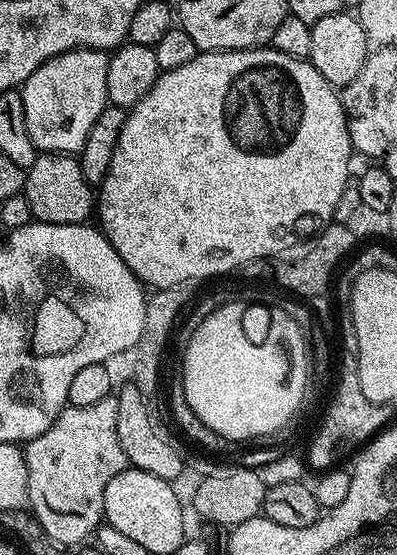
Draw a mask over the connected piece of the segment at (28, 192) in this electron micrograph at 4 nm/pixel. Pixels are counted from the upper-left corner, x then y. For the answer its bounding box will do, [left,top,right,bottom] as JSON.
[21,152,93,224]

